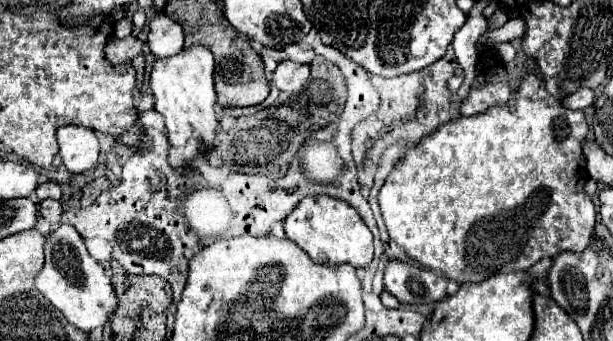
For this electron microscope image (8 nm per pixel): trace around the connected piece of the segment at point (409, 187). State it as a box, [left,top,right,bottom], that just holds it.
[379,72,595,284]

